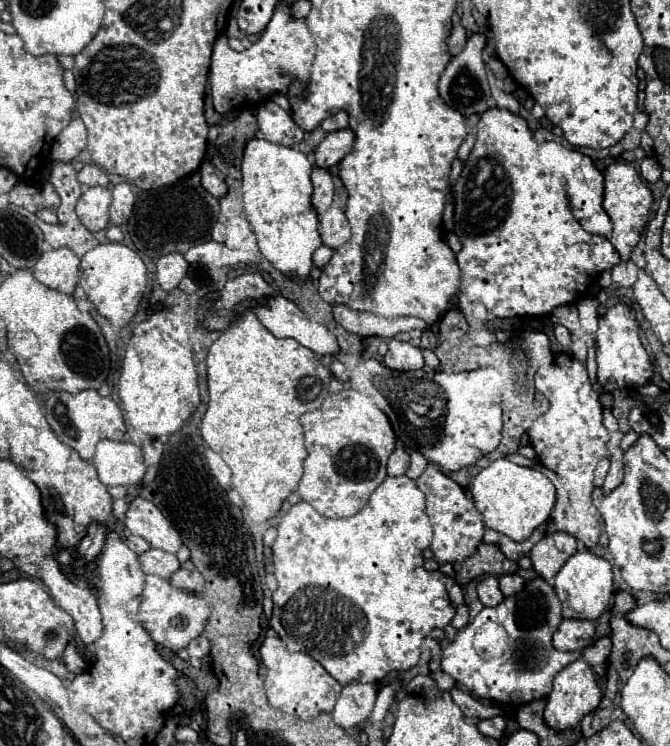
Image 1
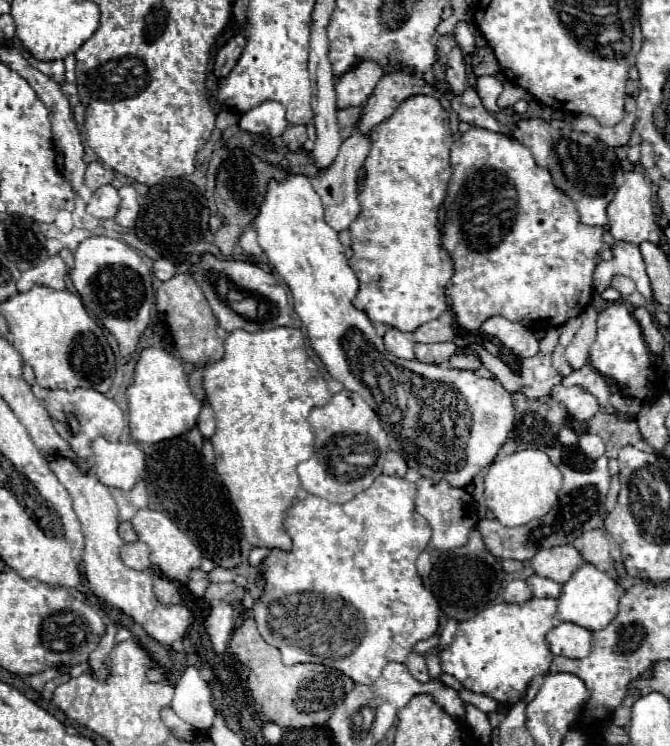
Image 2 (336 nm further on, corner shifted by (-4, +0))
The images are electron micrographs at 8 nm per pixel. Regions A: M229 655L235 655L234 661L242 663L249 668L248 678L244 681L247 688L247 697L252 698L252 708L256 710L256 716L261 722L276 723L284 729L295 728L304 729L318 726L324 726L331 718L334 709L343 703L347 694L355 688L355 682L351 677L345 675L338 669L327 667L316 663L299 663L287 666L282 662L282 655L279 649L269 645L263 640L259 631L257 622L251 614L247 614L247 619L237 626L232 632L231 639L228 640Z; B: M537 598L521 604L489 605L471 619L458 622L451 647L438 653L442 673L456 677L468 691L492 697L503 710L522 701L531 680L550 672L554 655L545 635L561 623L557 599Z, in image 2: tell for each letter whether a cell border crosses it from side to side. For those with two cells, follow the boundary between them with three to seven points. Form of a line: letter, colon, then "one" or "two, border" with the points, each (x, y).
A: one
B: one

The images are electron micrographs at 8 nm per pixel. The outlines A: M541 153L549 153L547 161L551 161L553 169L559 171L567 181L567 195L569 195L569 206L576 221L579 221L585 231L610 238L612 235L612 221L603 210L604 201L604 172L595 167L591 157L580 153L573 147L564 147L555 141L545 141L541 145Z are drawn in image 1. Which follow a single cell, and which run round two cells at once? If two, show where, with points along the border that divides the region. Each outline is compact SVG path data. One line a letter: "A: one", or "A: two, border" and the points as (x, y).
A: one

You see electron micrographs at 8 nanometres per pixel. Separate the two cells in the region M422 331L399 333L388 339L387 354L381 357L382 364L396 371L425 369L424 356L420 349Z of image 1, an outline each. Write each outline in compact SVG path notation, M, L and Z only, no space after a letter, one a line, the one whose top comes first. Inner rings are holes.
M414 330L402 332L398 335L394 335L393 338L406 343L411 343L411 345L413 345L414 347L420 347L422 331Z
M393 337L388 339L387 354L381 357L381 362L396 371L425 369L424 356L420 347L414 347L411 343Z

